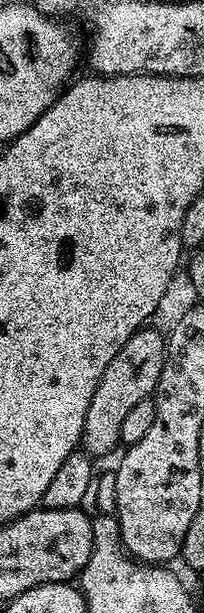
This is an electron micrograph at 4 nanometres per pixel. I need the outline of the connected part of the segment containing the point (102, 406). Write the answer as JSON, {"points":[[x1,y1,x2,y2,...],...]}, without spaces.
{"points":[[149,328,135,330,131,339,123,343,119,355,115,355,115,359,107,363,99,379,99,387,95,387,95,395,91,395,91,407,87,407,85,420,83,449,94,459,107,456,113,448,121,445,123,419,133,410,135,403,152,398,156,394,159,375,165,362,167,337,164,332]]}

